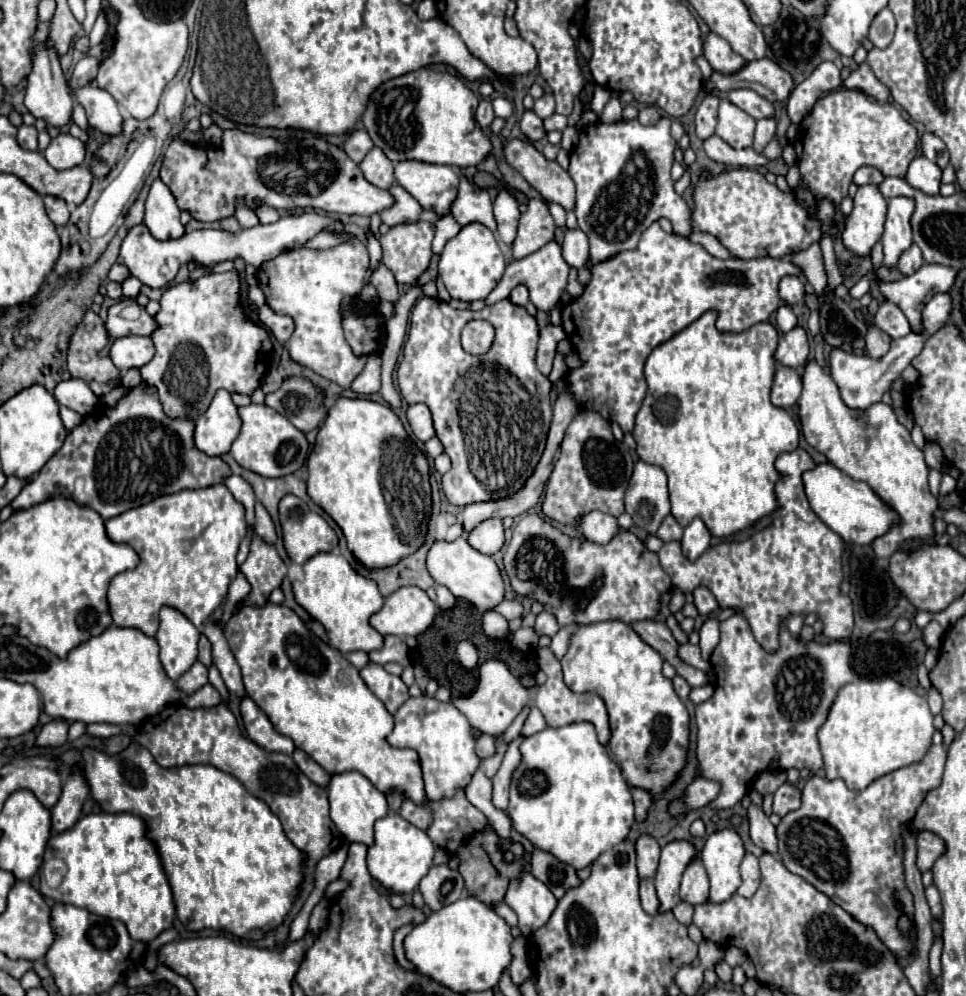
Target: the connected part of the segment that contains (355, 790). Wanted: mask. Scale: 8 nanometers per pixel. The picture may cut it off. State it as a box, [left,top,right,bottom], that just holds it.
[328,772,390,846]

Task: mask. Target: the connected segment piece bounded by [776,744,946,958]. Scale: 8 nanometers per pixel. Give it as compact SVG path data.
M932 744L920 762L898 768L864 790L850 790L842 778L828 780L812 774L802 790L802 806L788 812L776 828L784 866L830 896L858 922L872 926L878 938L900 958L908 958L912 944L896 928L894 898L904 902L906 914L912 916L914 912L912 894L904 884L900 832L904 822L912 822L926 792L942 782L944 762L944 746Z

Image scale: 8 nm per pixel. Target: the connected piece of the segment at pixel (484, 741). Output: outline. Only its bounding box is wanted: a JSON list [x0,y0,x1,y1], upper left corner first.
[476,734,496,758]

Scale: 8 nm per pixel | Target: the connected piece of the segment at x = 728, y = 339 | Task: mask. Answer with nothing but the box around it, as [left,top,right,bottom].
[634,310,798,536]

